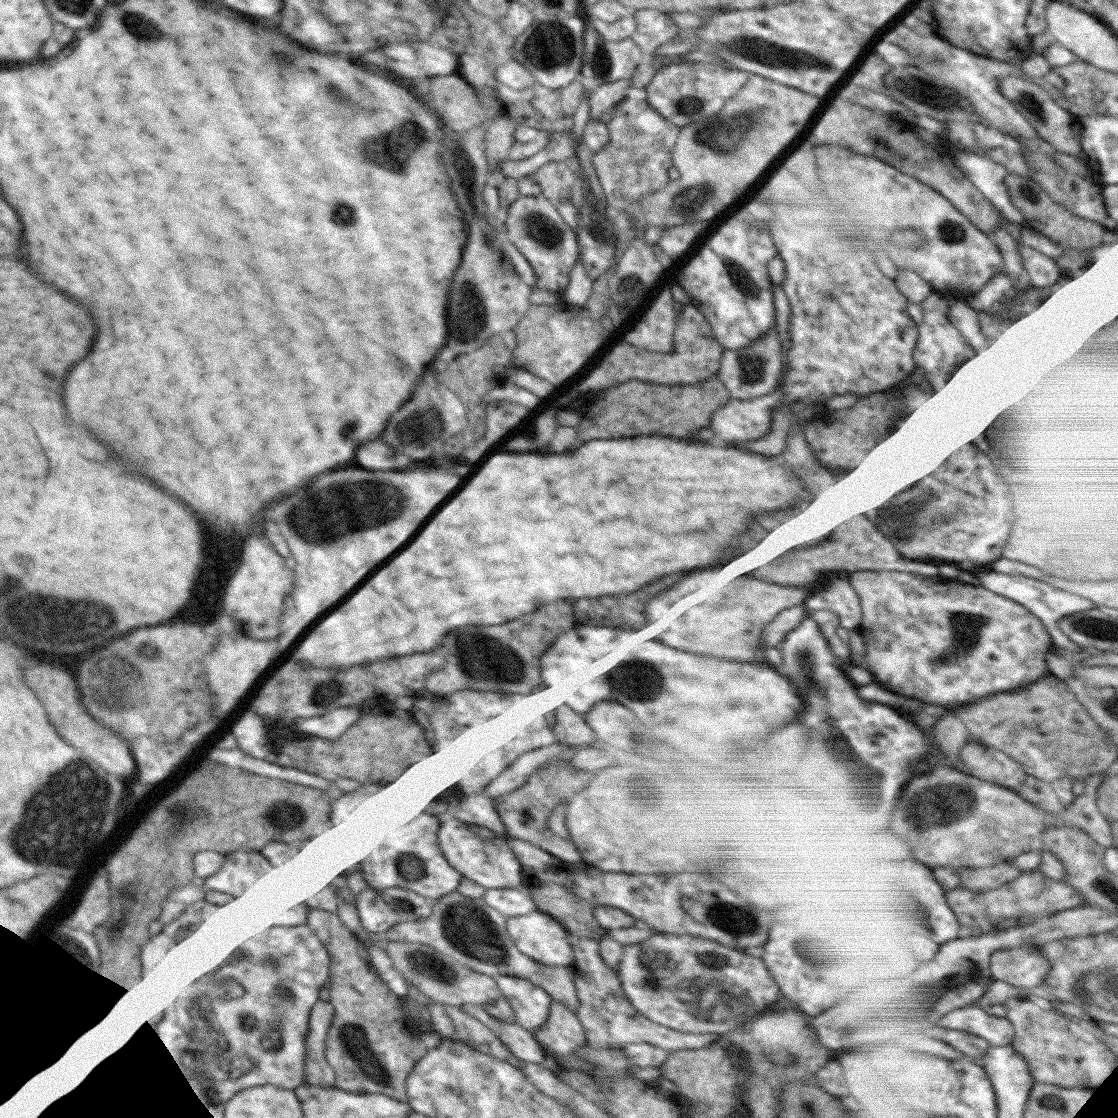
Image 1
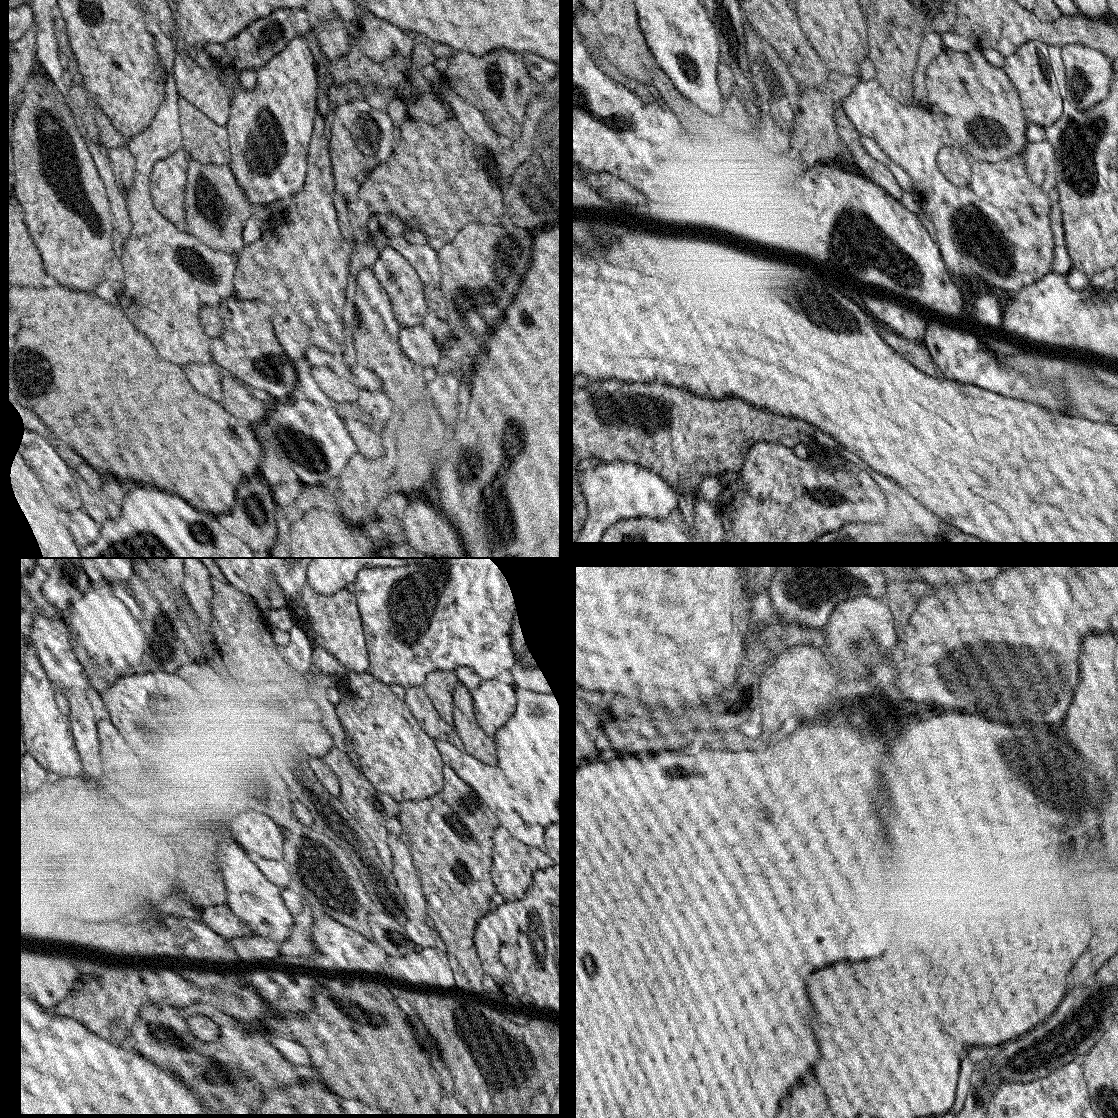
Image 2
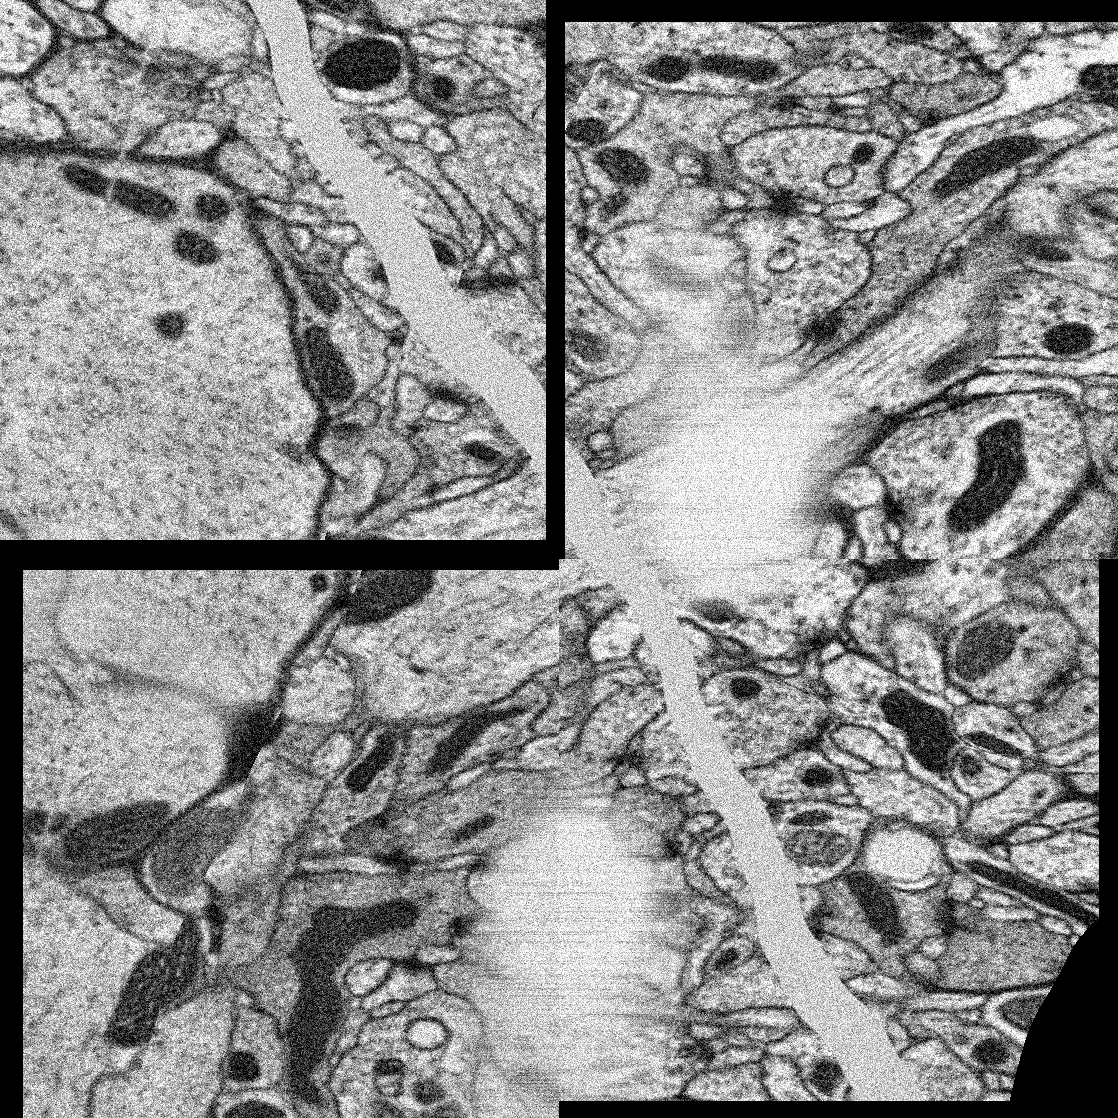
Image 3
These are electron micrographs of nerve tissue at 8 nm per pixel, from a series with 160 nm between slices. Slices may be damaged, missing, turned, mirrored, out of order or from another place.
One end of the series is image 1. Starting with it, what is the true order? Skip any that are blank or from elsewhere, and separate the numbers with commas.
1, 3, 2

